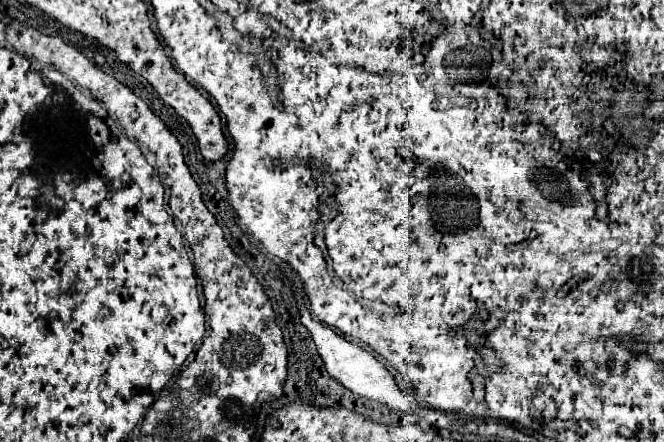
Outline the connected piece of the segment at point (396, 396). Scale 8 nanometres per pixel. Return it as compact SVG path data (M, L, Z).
M296 296L298 300L298 306L300 306L300 320L302 324L308 328L308 332L312 334L312 340L316 342L316 348L318 348L318 354L320 358L324 360L324 366L328 370L328 374L332 378L336 378L340 384L344 384L348 390L352 390L354 394L358 396L364 396L368 400L376 400L380 404L386 404L388 408L392 410L398 410L398 412L408 412L408 410L414 410L414 406L410 404L410 400L406 398L406 394L402 394L402 390L396 386L392 374L384 368L382 362L378 362L368 350L364 350L362 346L358 346L356 342L350 342L346 340L344 336L336 334L332 328L320 324L318 320L312 318L312 314L308 312L308 308L304 306L304 300L300 296Z

